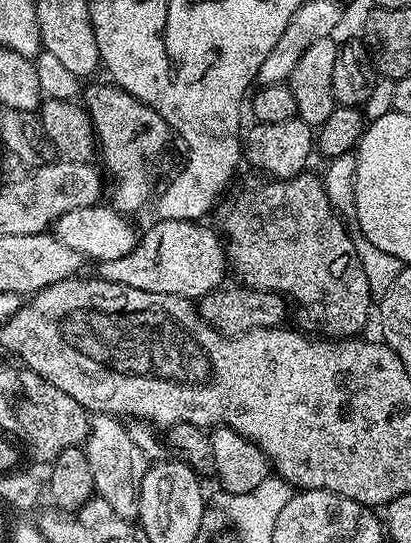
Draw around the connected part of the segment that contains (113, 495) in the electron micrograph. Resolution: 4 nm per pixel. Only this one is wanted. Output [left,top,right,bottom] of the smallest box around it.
[83,413,151,521]

